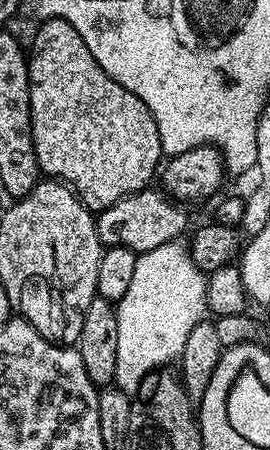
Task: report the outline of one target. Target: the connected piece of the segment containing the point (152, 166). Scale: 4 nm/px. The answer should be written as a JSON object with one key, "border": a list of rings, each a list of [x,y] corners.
{"border":[[[49,16],[46,19],[41,27],[36,27],[31,45],[33,55],[30,53],[27,58],[29,64],[29,124],[33,137],[33,152],[37,157],[37,168],[46,179],[64,182],[80,198],[86,210],[100,212],[111,208],[128,194],[137,194],[140,190],[146,189],[152,178],[154,181],[163,162],[159,132],[155,128],[155,120],[151,116],[147,104],[143,104],[143,100],[139,100],[139,96],[135,96],[135,92],[127,92],[127,88],[123,88],[123,84],[119,84],[111,76],[107,76],[107,72],[103,72],[103,68],[97,63],[95,56],[91,56],[91,48],[87,48],[87,44],[83,44],[83,36],[79,36],[79,32],[75,32],[73,23],[67,21],[66,18],[56,16]]]}

